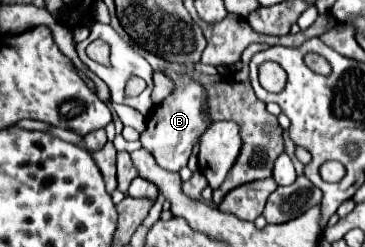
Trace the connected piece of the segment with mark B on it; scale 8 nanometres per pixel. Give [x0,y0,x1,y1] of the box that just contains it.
[141,72,209,170]

